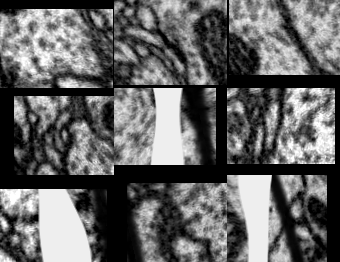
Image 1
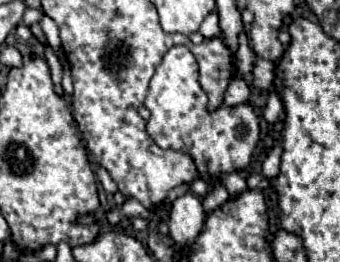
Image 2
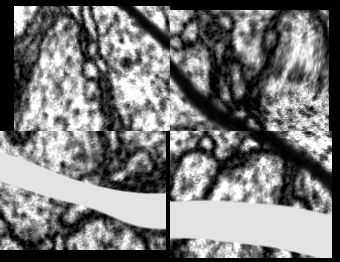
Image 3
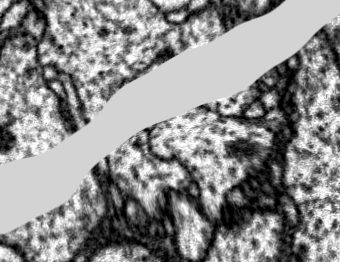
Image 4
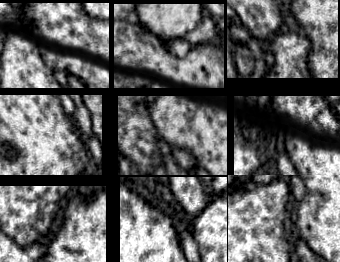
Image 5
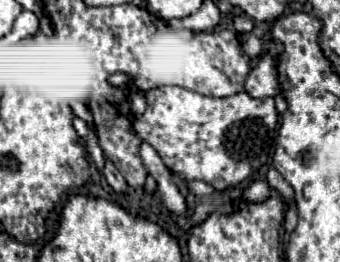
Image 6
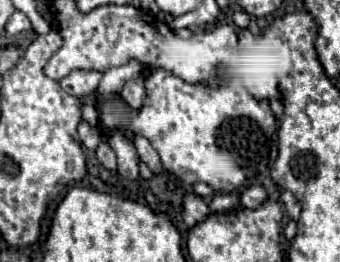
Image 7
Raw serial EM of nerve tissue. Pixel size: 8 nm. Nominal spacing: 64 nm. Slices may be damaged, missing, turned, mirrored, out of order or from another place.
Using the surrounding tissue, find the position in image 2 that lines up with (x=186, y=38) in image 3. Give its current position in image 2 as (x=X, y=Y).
(x=206, y=29)

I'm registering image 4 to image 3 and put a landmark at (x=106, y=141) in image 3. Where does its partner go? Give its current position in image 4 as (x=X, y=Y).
(x=107, y=194)

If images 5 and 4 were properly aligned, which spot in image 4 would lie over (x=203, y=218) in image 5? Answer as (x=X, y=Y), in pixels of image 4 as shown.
(x=206, y=256)

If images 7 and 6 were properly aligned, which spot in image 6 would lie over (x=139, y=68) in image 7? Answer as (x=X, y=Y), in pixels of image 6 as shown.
(x=139, y=70)

